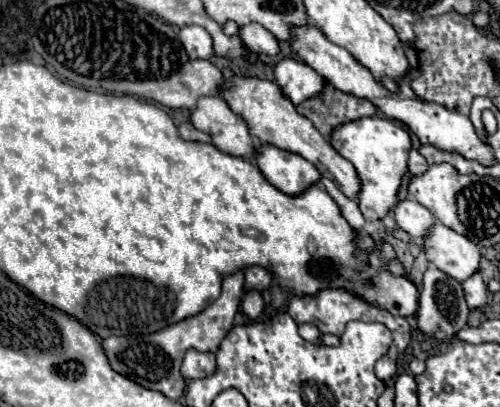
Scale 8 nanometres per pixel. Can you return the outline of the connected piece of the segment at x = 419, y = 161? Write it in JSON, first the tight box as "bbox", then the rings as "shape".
{"bbox":[408,149,428,175],"shape":[[[412,149],[412,151],[410,151],[408,169],[410,169],[410,173],[412,173],[412,175],[418,175],[418,173],[422,173],[422,171],[426,171],[426,169],[428,169],[426,159],[424,159],[416,149]]]}

